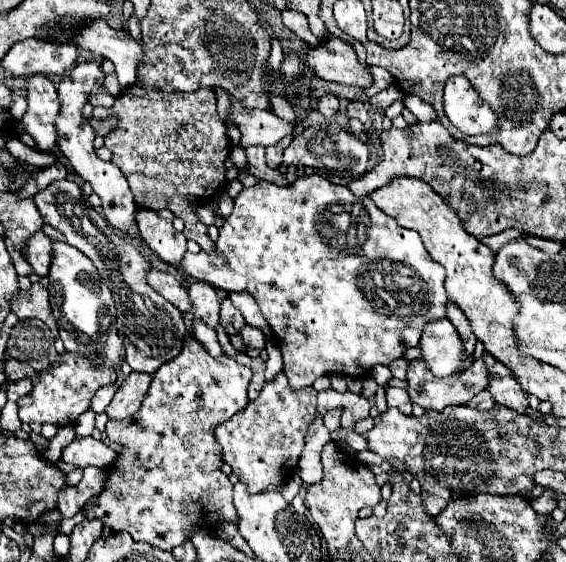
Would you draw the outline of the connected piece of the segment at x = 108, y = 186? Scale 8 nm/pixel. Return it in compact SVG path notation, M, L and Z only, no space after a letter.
M83 62L83 64L77 64L73 70L71 70L71 76L63 78L61 84L57 86L57 94L59 94L59 102L61 102L61 110L59 110L59 116L55 120L55 128L57 128L57 136L59 136L59 150L63 152L63 156L67 158L71 170L75 174L79 174L83 180L87 180L93 188L93 194L97 194L101 198L101 208L103 208L103 216L105 220L109 222L111 228L119 230L121 234L129 236L129 238L135 238L141 242L141 246L147 246L139 234L139 228L137 228L137 222L135 222L135 210L137 210L137 204L133 200L133 194L131 194L131 188L123 176L123 172L113 166L111 162L103 162L97 158L95 154L95 148L93 148L93 138L95 138L95 132L93 128L87 124L87 120L81 116L81 108L87 104L87 98L89 98L89 92L95 90L95 88L101 88L103 86L103 70L97 62Z

